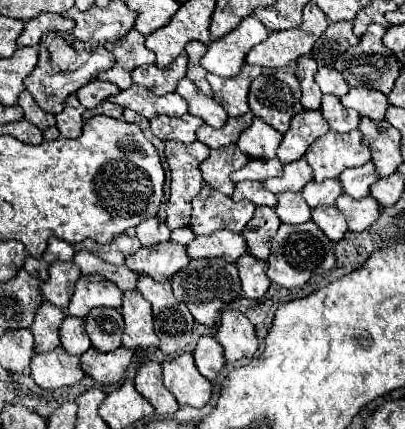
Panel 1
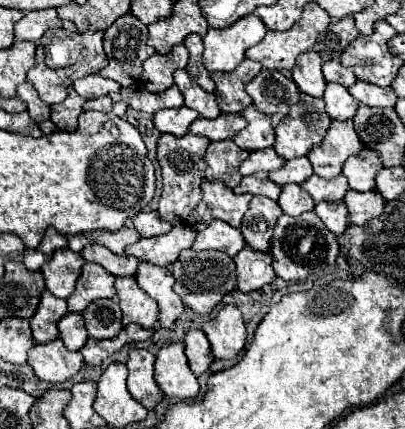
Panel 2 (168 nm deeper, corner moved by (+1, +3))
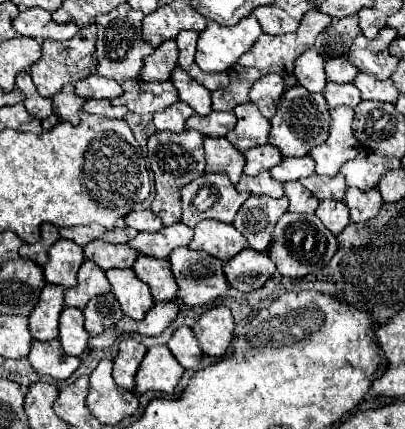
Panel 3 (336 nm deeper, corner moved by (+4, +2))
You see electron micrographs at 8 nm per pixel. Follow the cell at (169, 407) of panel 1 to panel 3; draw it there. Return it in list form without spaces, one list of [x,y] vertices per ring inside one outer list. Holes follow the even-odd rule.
[[[123,338],[119,342],[119,354],[113,360],[115,362],[113,378],[115,378],[117,386],[125,388],[127,392],[135,392],[135,374],[141,366],[145,354],[147,354],[147,348],[135,338]]]

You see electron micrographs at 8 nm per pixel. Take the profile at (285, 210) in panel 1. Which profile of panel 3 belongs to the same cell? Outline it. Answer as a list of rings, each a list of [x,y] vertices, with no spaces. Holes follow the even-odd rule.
[[[287,182],[285,184],[285,196],[289,198],[287,212],[315,212],[319,200],[299,182]]]

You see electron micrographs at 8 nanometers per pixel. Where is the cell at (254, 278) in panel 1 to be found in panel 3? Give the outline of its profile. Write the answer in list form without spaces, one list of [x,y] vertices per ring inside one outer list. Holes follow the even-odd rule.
[[[245,248],[237,256],[233,256],[229,262],[225,262],[223,270],[229,286],[241,292],[251,292],[261,288],[275,272],[269,256],[261,252],[253,252],[251,248]]]

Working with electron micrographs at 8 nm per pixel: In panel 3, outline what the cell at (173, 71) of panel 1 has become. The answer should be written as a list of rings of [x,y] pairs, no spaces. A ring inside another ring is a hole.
[[[175,40],[163,42],[151,56],[145,58],[145,66],[141,70],[141,80],[143,82],[165,82],[171,78],[173,68],[177,66],[179,58],[179,48]]]

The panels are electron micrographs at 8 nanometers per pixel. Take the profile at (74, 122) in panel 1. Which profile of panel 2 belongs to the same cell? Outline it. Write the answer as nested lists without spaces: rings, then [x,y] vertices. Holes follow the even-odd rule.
[[[72,87],[68,89],[68,97],[58,103],[58,105],[52,105],[52,123],[62,129],[62,131],[72,131],[78,127],[78,115],[82,113],[82,105],[86,103],[84,97],[80,97]]]

